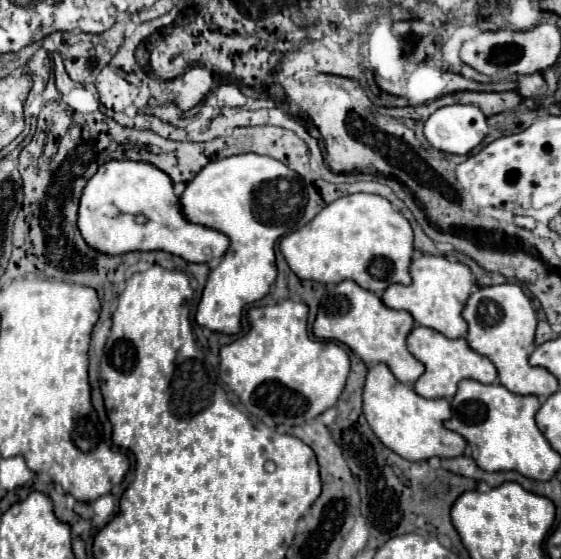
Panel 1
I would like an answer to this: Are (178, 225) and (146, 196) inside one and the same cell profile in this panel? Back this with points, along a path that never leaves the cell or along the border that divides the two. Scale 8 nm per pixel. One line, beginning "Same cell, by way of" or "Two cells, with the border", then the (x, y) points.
Same cell, by way of (163, 209)

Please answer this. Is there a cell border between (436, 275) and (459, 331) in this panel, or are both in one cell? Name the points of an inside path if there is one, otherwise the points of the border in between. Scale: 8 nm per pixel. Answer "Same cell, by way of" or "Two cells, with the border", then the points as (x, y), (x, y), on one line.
Same cell, by way of (448, 294)

